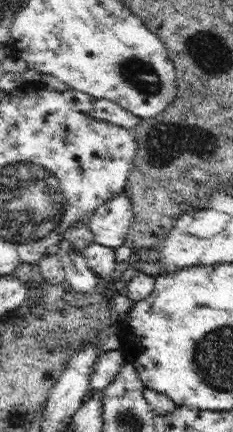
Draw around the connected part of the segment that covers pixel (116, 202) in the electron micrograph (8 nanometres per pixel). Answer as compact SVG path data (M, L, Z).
M124 191L102 204L93 213L87 225L92 230L93 241L110 248L117 248L124 245L124 239L129 233L132 222L131 199Z

